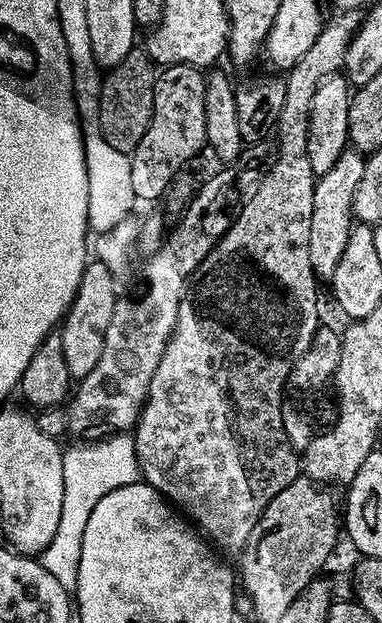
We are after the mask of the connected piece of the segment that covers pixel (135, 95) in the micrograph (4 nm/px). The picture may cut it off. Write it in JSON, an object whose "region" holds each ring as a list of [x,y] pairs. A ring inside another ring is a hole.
{"region":[[[140,47],[132,49],[130,55],[118,63],[118,67],[103,74],[100,86],[100,130],[110,147],[131,155],[138,143],[142,143],[142,135],[146,135],[146,127],[150,127],[157,76],[157,66]]]}

